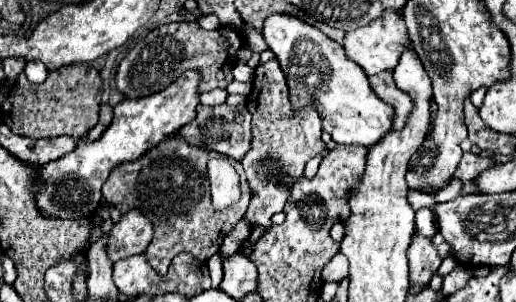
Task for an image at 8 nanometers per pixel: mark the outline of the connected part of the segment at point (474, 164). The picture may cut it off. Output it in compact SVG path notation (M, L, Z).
M470 151L462 155L462 161L458 165L458 171L454 173L454 177L462 179L462 183L464 183L462 195L466 195L466 193L478 193L478 191L474 191L472 179L474 179L474 175L480 175L490 165L492 165L492 161L488 161L482 155L476 155L476 153L470 153Z

